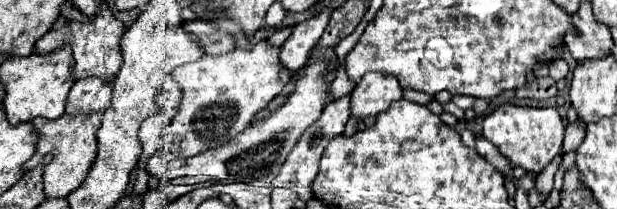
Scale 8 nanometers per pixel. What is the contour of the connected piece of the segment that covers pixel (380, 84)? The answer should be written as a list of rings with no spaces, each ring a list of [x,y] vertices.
[[[366,73],[352,91],[352,115],[360,119],[378,115],[396,99],[402,99],[402,87],[396,77],[388,77],[386,73]]]

